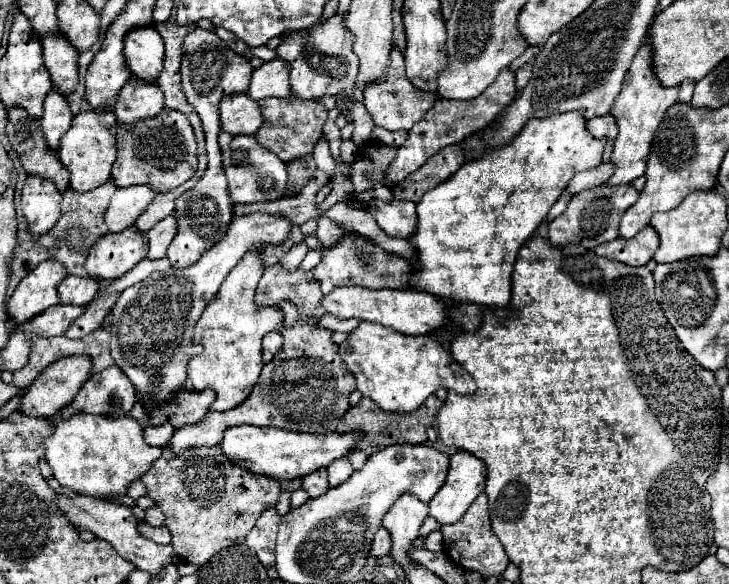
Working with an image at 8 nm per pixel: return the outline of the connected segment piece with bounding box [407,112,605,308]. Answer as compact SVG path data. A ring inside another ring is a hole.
M565 112L549 118L533 118L509 146L485 152L475 162L465 162L445 184L429 190L417 204L417 230L415 236L407 238L415 250L409 288L465 304L505 308L511 300L511 272L519 248L539 228L567 182L577 172L601 164L603 146L605 140L589 136L581 112Z

